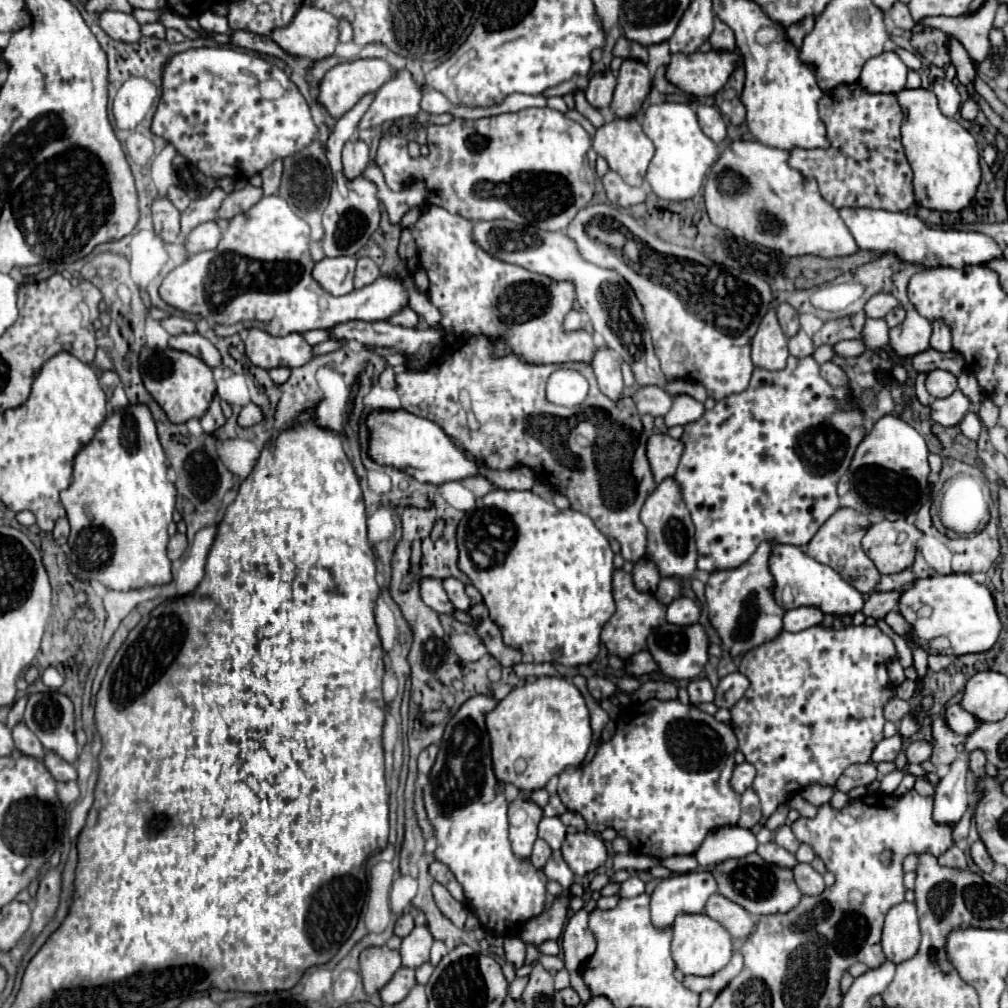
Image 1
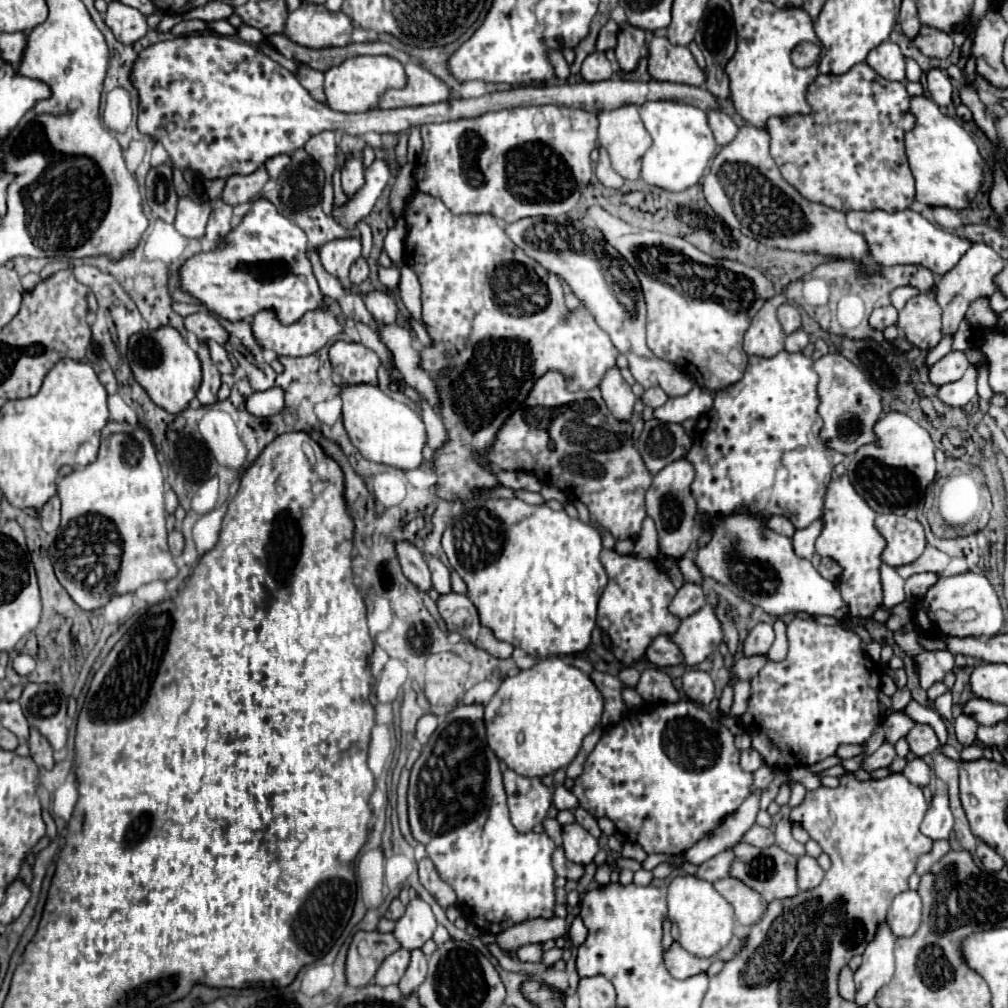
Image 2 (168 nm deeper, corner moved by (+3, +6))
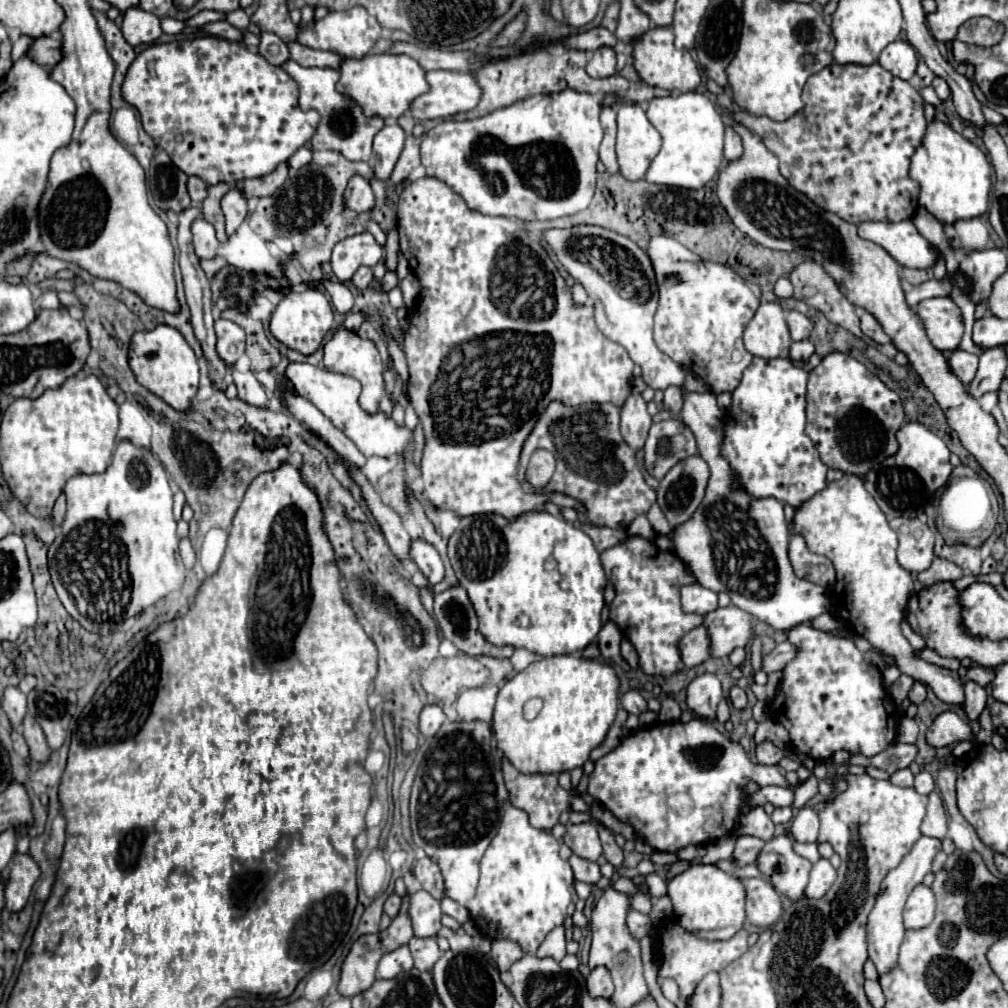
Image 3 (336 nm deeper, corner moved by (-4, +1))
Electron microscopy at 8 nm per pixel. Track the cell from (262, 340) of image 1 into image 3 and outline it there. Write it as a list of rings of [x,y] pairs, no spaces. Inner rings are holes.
[[[310,288],[304,292],[290,292],[280,300],[270,318],[270,332],[286,346],[302,354],[312,354],[324,342],[324,336],[330,332],[332,324],[334,324],[334,312],[330,300],[324,296],[320,288]]]

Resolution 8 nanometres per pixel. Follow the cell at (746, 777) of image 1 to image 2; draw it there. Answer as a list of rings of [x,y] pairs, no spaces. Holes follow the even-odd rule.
[[[747,749],[741,753],[741,769],[745,769],[747,773],[757,771],[761,765],[763,765],[763,759],[755,749]]]

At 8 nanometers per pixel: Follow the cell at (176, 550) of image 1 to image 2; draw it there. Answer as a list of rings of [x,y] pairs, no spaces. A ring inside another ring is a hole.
[[[175,529],[175,531],[169,533],[169,549],[171,549],[173,557],[181,555],[181,551],[183,551],[183,535],[181,535],[181,531]]]

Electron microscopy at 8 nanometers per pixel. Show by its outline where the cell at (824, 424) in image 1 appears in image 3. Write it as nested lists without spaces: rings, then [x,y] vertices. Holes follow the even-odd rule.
[[[754,358],[746,368],[740,386],[732,392],[732,408],[724,416],[724,442],[722,454],[730,460],[732,470],[738,474],[738,486],[748,490],[756,498],[772,496],[784,504],[800,506],[804,500],[826,488],[826,464],[816,454],[812,440],[806,436],[806,382],[808,372],[794,366],[788,358]]]

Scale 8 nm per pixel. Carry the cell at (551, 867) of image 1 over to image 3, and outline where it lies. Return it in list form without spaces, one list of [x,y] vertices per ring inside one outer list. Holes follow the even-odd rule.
[[[572,854],[570,866],[572,866],[574,877],[578,881],[595,884],[596,880],[601,878],[600,867],[596,862],[588,862],[588,860]]]

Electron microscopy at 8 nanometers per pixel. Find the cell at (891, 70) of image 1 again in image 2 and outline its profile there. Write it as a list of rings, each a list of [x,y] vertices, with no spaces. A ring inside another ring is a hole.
[[[883,41],[867,55],[867,65],[887,81],[905,81],[905,57],[897,43]]]

